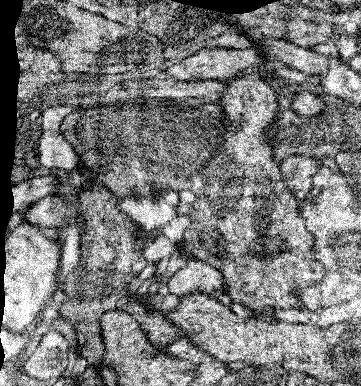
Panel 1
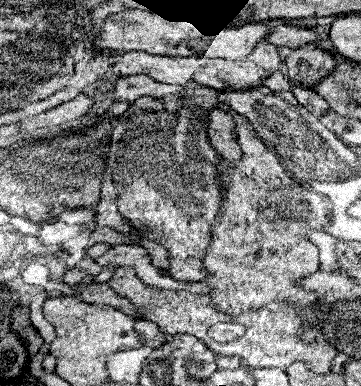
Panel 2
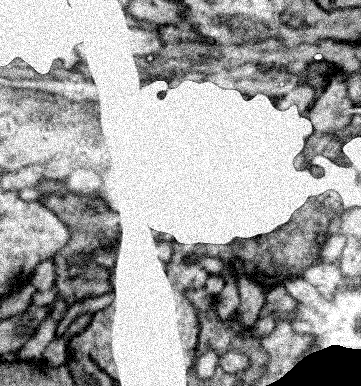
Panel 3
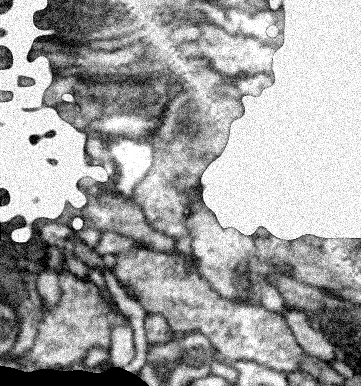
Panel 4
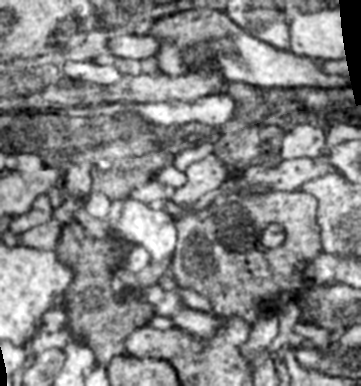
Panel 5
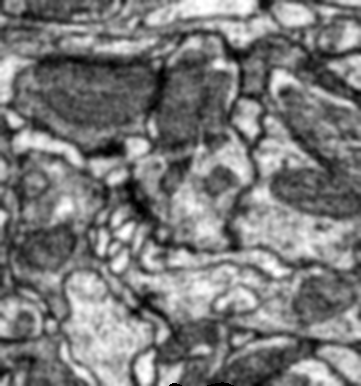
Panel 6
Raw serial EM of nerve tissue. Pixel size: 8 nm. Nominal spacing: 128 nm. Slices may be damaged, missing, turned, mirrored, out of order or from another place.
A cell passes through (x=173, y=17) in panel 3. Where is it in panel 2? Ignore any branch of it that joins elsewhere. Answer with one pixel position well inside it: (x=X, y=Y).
(x=289, y=37)

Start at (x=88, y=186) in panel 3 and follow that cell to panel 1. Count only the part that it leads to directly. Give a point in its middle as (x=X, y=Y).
(x=157, y=251)

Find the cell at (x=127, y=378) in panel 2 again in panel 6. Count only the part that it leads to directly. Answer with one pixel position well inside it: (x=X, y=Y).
(x=144, y=369)

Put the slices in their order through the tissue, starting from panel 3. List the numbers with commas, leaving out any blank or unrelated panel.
3, 5, 1, 6, 2, 4

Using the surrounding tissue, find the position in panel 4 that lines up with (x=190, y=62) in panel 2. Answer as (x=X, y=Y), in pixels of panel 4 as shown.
(x=253, y=11)

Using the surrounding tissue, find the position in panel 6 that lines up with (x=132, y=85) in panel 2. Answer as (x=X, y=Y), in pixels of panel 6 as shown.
(x=178, y=32)

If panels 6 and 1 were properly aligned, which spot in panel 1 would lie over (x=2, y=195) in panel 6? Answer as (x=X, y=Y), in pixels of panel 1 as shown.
(x=33, y=237)

